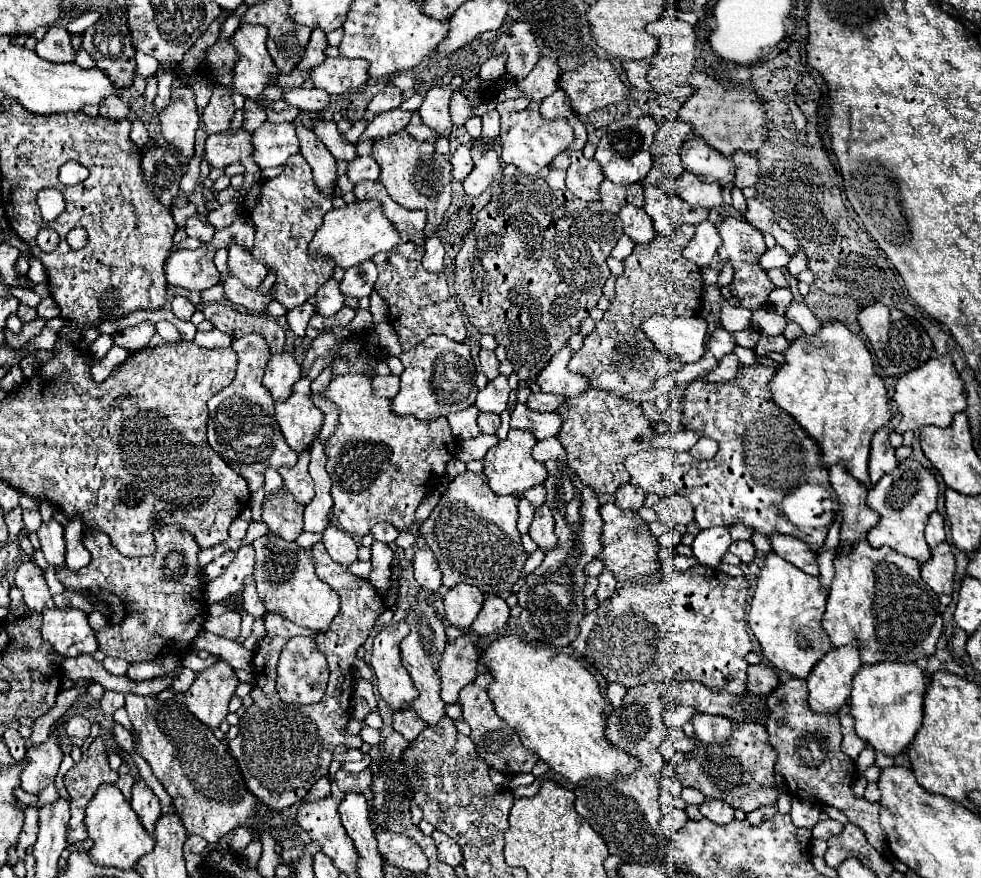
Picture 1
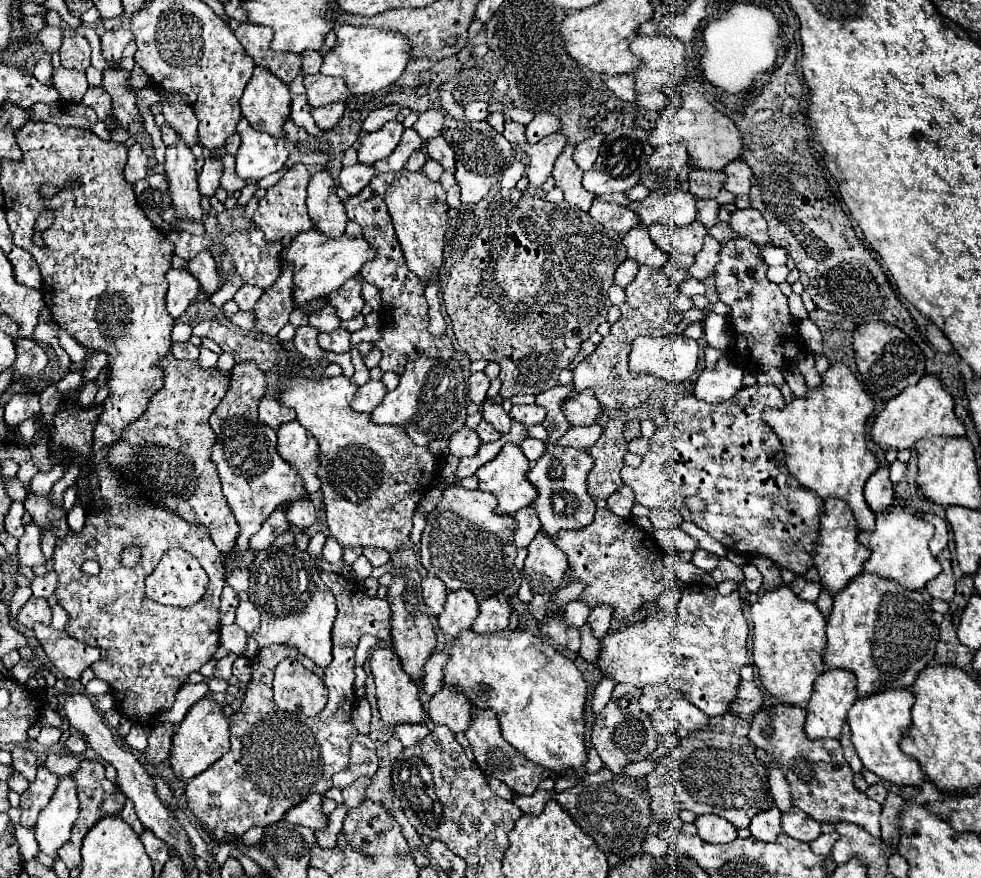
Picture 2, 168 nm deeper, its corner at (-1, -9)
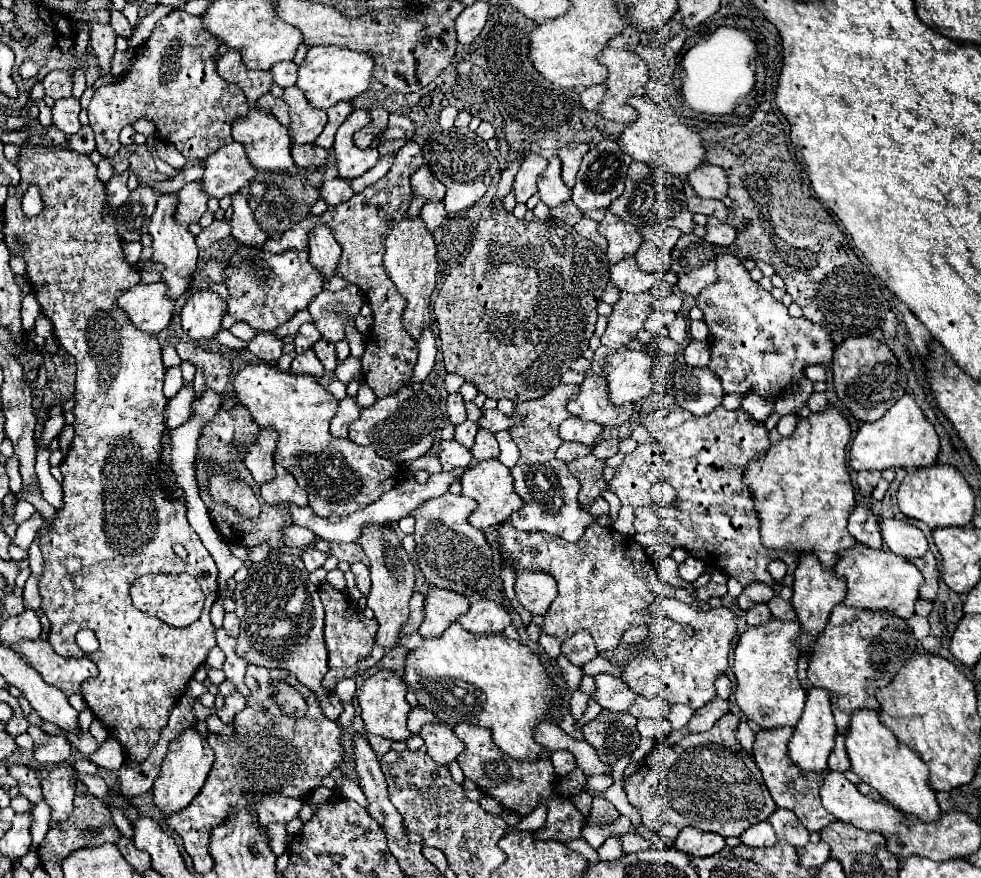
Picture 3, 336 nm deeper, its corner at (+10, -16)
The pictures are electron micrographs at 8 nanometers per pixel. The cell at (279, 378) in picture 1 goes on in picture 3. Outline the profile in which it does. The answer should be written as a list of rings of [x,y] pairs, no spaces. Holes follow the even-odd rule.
[[[259,432],[257,444],[249,446],[245,466],[249,468],[249,472],[257,484],[271,482],[275,476],[275,468],[273,468],[275,442],[277,442],[277,436],[273,436],[273,432]]]

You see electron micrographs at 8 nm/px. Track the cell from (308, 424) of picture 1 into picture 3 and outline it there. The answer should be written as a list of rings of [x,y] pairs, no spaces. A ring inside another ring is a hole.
[[[279,464],[275,466],[275,480],[269,484],[261,486],[261,498],[267,504],[279,506],[279,504],[297,504],[297,506],[307,506],[307,492],[297,484],[291,472],[285,472]]]

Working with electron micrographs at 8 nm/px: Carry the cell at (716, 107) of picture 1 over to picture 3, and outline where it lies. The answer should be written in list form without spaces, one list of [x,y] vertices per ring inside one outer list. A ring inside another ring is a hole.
[[[633,96],[627,100],[629,106],[637,110],[637,120],[631,122],[621,136],[617,138],[617,144],[625,154],[629,154],[635,162],[645,162],[649,168],[661,168],[665,172],[671,172],[679,178],[685,178],[691,168],[697,168],[703,164],[705,150],[701,146],[699,134],[695,134],[691,128],[683,126],[675,116],[671,106],[647,106],[645,96]]]

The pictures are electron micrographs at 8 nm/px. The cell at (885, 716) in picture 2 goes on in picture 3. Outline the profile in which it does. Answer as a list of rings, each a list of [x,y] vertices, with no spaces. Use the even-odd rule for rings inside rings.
[[[857,710],[851,718],[851,728],[845,734],[847,754],[851,758],[851,770],[869,786],[873,786],[893,808],[903,816],[915,816],[921,822],[937,822],[941,812],[935,800],[935,792],[927,782],[925,762],[909,746],[899,742],[895,734],[881,724],[875,710]]]

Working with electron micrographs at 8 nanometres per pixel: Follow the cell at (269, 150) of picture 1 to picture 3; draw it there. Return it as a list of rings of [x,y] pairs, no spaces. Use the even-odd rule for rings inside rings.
[[[237,142],[219,148],[213,156],[203,160],[203,166],[205,174],[201,178],[201,188],[203,192],[217,200],[235,194],[255,176],[255,170],[249,168],[243,144]]]

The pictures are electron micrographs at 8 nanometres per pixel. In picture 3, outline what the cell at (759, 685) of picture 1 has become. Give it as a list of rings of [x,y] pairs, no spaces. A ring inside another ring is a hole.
[[[715,698],[705,708],[699,708],[687,724],[687,732],[707,732],[723,714],[729,712],[729,702]]]

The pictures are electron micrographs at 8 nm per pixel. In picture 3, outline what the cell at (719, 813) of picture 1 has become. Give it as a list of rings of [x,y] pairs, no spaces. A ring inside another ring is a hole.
[[[683,828],[675,840],[675,848],[689,854],[689,856],[713,856],[721,852],[725,846],[725,838],[711,834],[711,832],[701,832],[697,828]]]

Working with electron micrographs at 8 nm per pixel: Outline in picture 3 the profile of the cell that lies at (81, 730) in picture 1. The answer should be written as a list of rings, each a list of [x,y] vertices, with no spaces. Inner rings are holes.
[[[47,736],[45,744],[39,744],[33,748],[33,756],[41,766],[53,766],[59,762],[65,762],[71,754],[71,744],[65,736]]]

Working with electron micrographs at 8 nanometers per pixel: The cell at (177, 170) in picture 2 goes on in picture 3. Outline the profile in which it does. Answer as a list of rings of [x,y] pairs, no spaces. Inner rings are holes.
[[[159,194],[157,200],[157,210],[151,216],[151,224],[149,224],[149,234],[153,238],[153,256],[151,262],[159,262],[163,264],[163,272],[161,272],[161,280],[167,286],[165,296],[171,300],[179,300],[193,282],[193,274],[197,268],[197,246],[195,246],[195,238],[189,232],[189,228],[181,228],[181,224],[177,224],[177,220],[173,220],[173,204],[177,202],[175,194],[171,196],[163,196]]]

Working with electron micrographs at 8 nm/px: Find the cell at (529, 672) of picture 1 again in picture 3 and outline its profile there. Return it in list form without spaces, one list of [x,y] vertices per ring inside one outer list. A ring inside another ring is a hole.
[[[453,622],[441,636],[423,638],[421,646],[407,654],[403,682],[415,690],[419,706],[431,710],[439,722],[445,722],[447,726],[455,726],[461,722],[483,726],[491,730],[495,746],[515,760],[531,762],[545,752],[533,740],[533,728],[545,720],[545,714],[549,712],[549,702],[557,692],[539,656],[529,650],[529,646],[523,646],[517,640],[499,634],[471,634],[459,622]]]

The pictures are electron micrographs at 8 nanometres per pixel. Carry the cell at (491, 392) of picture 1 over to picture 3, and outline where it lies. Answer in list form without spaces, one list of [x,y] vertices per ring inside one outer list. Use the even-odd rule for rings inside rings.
[[[479,430],[475,436],[475,444],[471,448],[471,454],[475,460],[489,460],[489,458],[497,458],[499,456],[499,444],[495,440],[495,436],[491,432]]]

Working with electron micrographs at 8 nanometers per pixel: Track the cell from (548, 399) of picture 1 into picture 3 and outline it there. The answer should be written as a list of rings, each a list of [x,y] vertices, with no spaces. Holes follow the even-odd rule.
[[[483,408],[483,416],[479,418],[479,428],[485,428],[489,432],[499,432],[499,430],[509,430],[509,424],[513,424],[511,416],[501,414],[499,410],[485,410]]]

